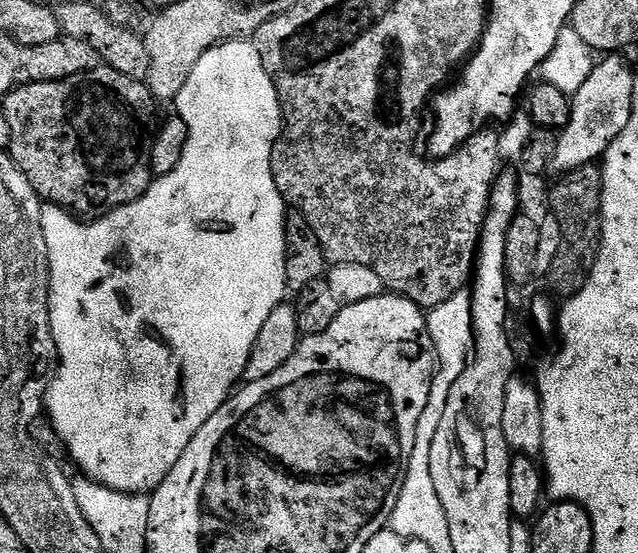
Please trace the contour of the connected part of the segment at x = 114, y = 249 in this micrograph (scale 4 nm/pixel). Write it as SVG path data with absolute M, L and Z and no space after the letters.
M228 41L207 50L201 61L193 65L193 73L189 73L181 93L173 100L173 107L179 110L176 111L178 118L183 119L187 126L185 153L181 153L177 169L168 175L158 176L141 198L116 206L90 221L80 221L72 212L54 205L44 206L41 213L41 229L45 229L47 260L51 270L49 321L57 356L57 374L50 380L47 389L45 415L61 437L69 459L71 455L86 478L130 495L151 493L163 484L201 425L205 425L205 421L209 421L209 417L213 417L213 413L217 413L217 409L221 409L223 402L236 390L251 352L255 350L261 325L265 325L269 313L284 302L283 295L288 294L285 257L289 208L283 202L271 172L271 154L279 140L279 132L283 130L283 107L254 42Z

